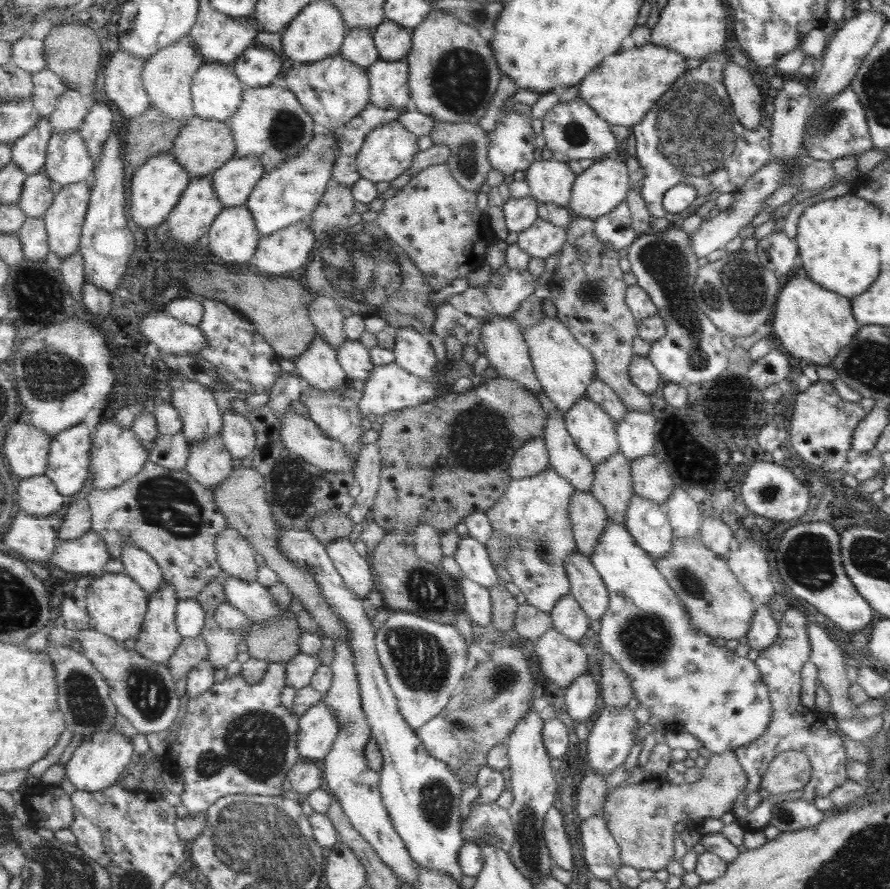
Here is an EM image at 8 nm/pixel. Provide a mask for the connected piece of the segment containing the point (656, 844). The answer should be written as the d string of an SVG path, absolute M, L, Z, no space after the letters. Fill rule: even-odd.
M732 750L722 753L712 753L706 759L705 766L701 769L701 778L693 783L669 784L666 780L643 781L635 784L621 784L609 792L606 800L606 811L603 817L607 820L611 834L621 848L621 862L623 866L631 866L637 870L664 870L669 862L675 858L675 826L682 822L699 822L706 818L719 818L724 812L732 810L733 803L741 789L746 785L746 776L739 766Z

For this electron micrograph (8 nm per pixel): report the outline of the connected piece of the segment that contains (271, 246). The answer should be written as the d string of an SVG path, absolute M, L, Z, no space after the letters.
M301 221L262 236L252 266L268 275L287 276L312 260L315 233L308 221Z

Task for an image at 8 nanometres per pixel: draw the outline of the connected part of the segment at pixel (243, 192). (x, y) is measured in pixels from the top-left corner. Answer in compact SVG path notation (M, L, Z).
M257 156L233 157L212 175L215 192L224 208L247 205L254 188L264 176L263 161Z

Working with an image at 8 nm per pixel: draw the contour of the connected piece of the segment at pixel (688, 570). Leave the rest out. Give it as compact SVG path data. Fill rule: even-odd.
M676 537L671 554L655 561L661 574L687 607L691 626L711 638L723 640L733 640L747 634L758 603L735 578L723 557L707 550L697 538Z

